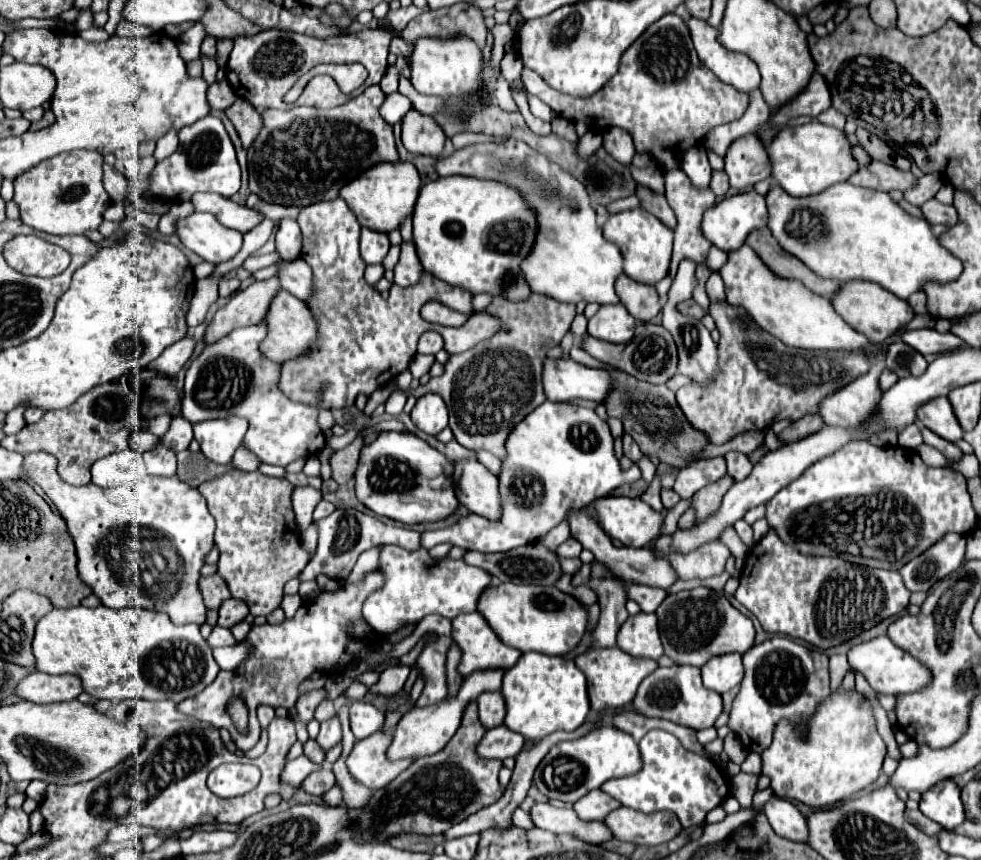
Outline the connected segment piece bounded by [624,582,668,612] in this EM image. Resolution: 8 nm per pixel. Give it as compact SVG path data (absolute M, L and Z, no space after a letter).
M624 582L624 584L628 588L628 598L636 600L640 604L642 612L656 612L656 608L668 596L668 592L660 590L660 588L642 586L642 584L628 584L628 582Z

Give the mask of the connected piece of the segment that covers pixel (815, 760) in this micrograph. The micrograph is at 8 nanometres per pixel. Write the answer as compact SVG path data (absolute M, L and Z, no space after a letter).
M856 690L832 692L830 698L824 704L820 704L818 712L812 716L806 728L806 732L798 732L796 736L792 724L782 720L774 732L772 744L762 752L762 774L770 776L770 786L776 796L798 800L810 808L826 808L858 794L860 790L872 786L878 780L882 760L886 756L886 744L876 732L876 720L866 698L860 696Z

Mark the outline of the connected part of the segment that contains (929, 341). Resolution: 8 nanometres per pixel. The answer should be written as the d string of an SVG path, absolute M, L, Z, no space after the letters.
M934 328L908 330L906 336L902 336L902 342L906 342L908 346L912 346L914 350L918 350L924 356L950 352L950 350L954 350L954 348L958 348L962 344L962 340L958 336L954 336L954 334L940 334Z

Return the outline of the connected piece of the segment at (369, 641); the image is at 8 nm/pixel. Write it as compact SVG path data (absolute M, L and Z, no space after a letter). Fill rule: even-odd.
M380 570L366 572L360 578L360 618L358 610L352 606L352 600L346 596L346 592L320 592L314 600L302 602L302 606L296 610L292 618L284 618L280 624L264 624L264 626L252 626L252 630L246 636L246 642L250 644L248 656L230 672L220 670L216 680L206 686L200 694L180 702L176 708L178 712L184 712L186 716L192 716L196 720L208 722L214 728L226 728L230 732L232 742L238 750L246 752L260 740L261 726L256 718L256 710L260 704L268 704L272 708L292 708L298 700L298 688L300 684L312 676L314 672L326 674L326 676L338 676L346 670L348 664L358 660L358 654L362 648L376 644L378 632L366 624L362 616L362 604L368 598L368 592L374 592L384 584L384 574ZM232 696L242 696L250 710L250 734L242 736L234 728L232 720L226 714L226 704Z

